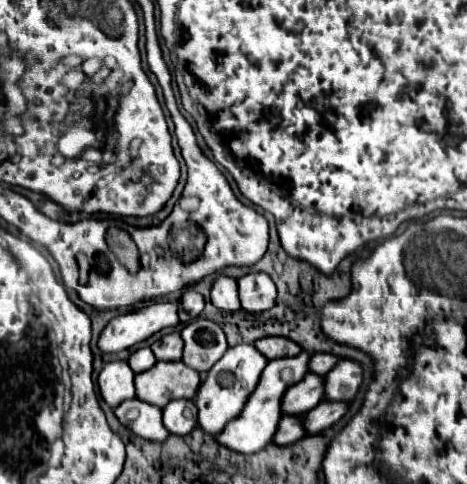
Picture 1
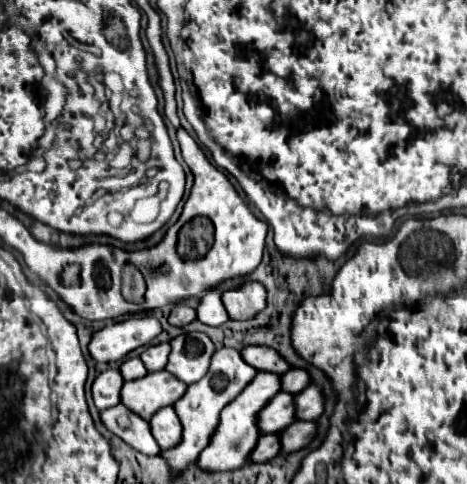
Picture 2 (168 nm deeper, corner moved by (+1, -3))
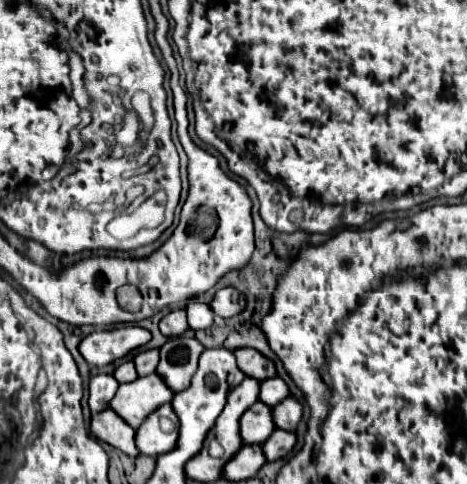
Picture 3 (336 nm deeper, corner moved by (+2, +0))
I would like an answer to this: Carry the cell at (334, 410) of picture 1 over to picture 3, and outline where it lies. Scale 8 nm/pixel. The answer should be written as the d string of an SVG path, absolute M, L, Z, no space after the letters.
M275 430L271 434L271 438L263 444L263 454L265 454L265 460L267 462L275 462L279 458L285 458L291 448L295 446L295 434L291 432L281 432L281 430Z

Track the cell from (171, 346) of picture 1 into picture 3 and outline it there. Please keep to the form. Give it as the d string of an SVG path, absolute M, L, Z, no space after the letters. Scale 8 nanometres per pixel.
M145 350L139 352L133 360L135 368L137 368L137 376L149 376L155 372L157 368L157 360L159 360L159 350Z

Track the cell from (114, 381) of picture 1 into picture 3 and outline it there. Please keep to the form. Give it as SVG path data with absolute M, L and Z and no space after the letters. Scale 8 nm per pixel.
M97 374L89 382L89 408L93 414L109 408L109 402L113 400L119 384L109 374Z

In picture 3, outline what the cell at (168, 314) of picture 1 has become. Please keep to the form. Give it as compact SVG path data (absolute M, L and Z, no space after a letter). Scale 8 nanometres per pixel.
M125 326L115 330L103 330L89 334L81 344L79 352L91 366L105 366L113 360L123 358L131 350L145 346L151 340L149 330L139 326Z

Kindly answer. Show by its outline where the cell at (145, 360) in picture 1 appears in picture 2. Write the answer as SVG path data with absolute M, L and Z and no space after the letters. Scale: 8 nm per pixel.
M128 359L128 361L122 363L120 373L122 373L122 377L124 377L126 381L132 381L132 379L140 379L140 377L148 375L148 369L144 367L142 359Z

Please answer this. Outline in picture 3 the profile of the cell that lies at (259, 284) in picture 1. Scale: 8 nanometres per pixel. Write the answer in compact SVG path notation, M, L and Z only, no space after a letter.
M221 288L221 290L217 290L217 294L209 306L217 316L231 318L245 308L245 296L235 288Z

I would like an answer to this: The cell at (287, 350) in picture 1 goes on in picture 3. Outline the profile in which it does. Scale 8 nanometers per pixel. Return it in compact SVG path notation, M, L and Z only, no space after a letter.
M237 348L233 354L235 354L235 360L237 360L239 370L245 376L255 378L259 382L275 376L273 362L269 358L265 358L263 354L259 354L257 350L253 350L253 348Z

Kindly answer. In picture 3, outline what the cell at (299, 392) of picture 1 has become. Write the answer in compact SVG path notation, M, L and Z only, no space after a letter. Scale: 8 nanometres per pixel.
M257 402L253 404L253 408L249 408L241 420L239 420L239 432L241 432L241 440L243 444L263 444L271 432L275 430L273 428L273 418L269 416L271 408Z

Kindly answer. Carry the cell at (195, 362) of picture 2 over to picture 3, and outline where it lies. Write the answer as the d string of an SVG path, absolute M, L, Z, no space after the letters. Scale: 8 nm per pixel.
M177 336L177 338L169 338L159 352L161 352L161 360L157 366L157 374L161 376L161 380L165 380L165 384L175 394L189 388L203 346L187 336Z

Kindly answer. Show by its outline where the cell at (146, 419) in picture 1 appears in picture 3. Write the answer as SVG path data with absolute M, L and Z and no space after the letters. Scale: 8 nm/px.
M111 408L91 418L91 434L101 442L111 444L113 448L119 448L127 456L139 456L137 446L133 444L135 430L129 428L129 424L125 424L125 420L121 420Z

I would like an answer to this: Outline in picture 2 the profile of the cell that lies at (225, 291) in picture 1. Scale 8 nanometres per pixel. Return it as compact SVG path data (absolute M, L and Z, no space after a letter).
M214 289L204 293L204 297L196 309L196 317L198 317L198 321L202 321L206 325L214 325L214 327L218 327L230 319L228 311L222 303L222 295Z

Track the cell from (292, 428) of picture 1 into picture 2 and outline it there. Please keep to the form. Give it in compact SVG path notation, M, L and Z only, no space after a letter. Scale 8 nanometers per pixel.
M262 435L262 439L258 439L258 447L254 449L254 455L250 455L252 461L256 463L264 463L264 461L270 461L274 455L278 455L282 449L282 443L280 443L280 435Z

